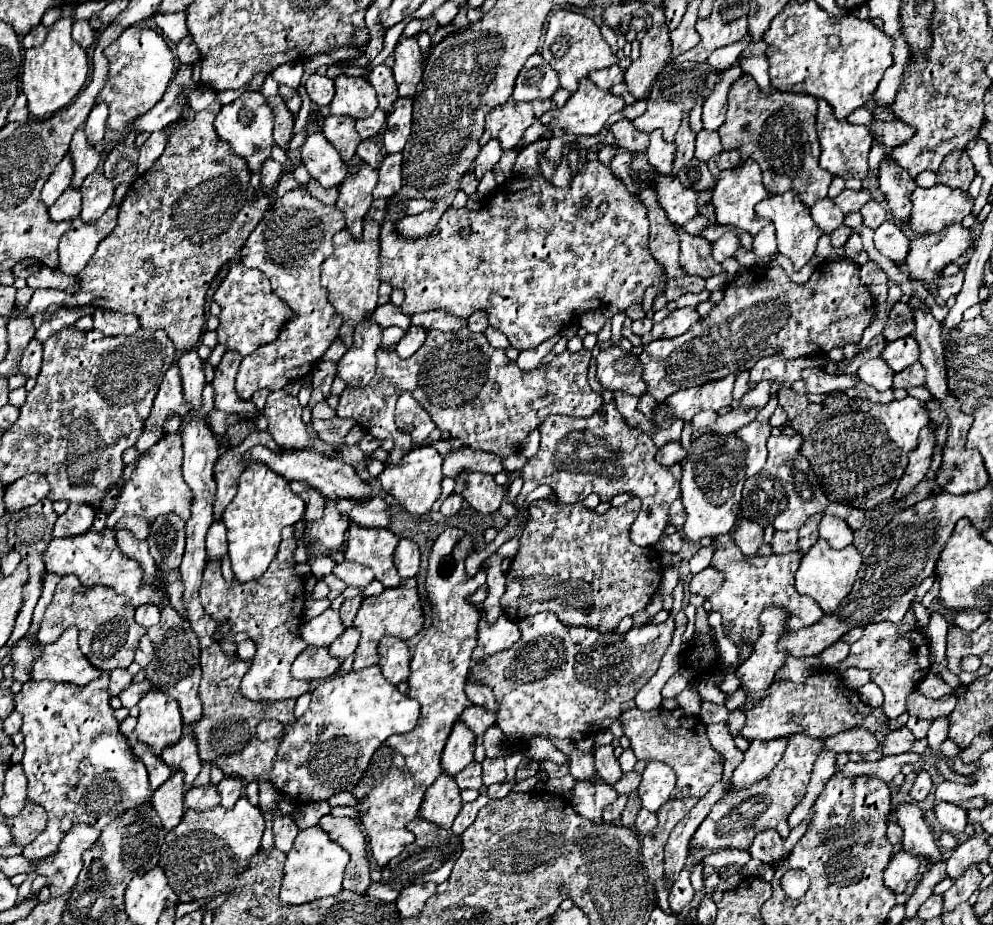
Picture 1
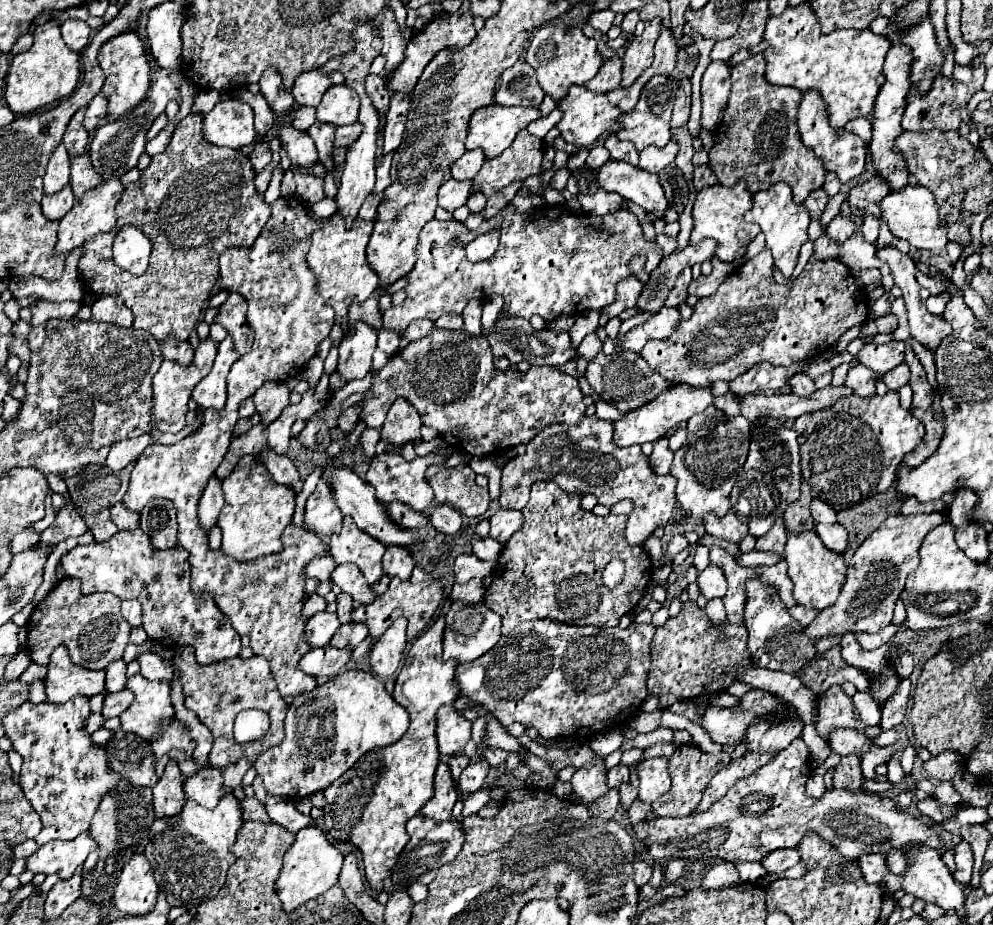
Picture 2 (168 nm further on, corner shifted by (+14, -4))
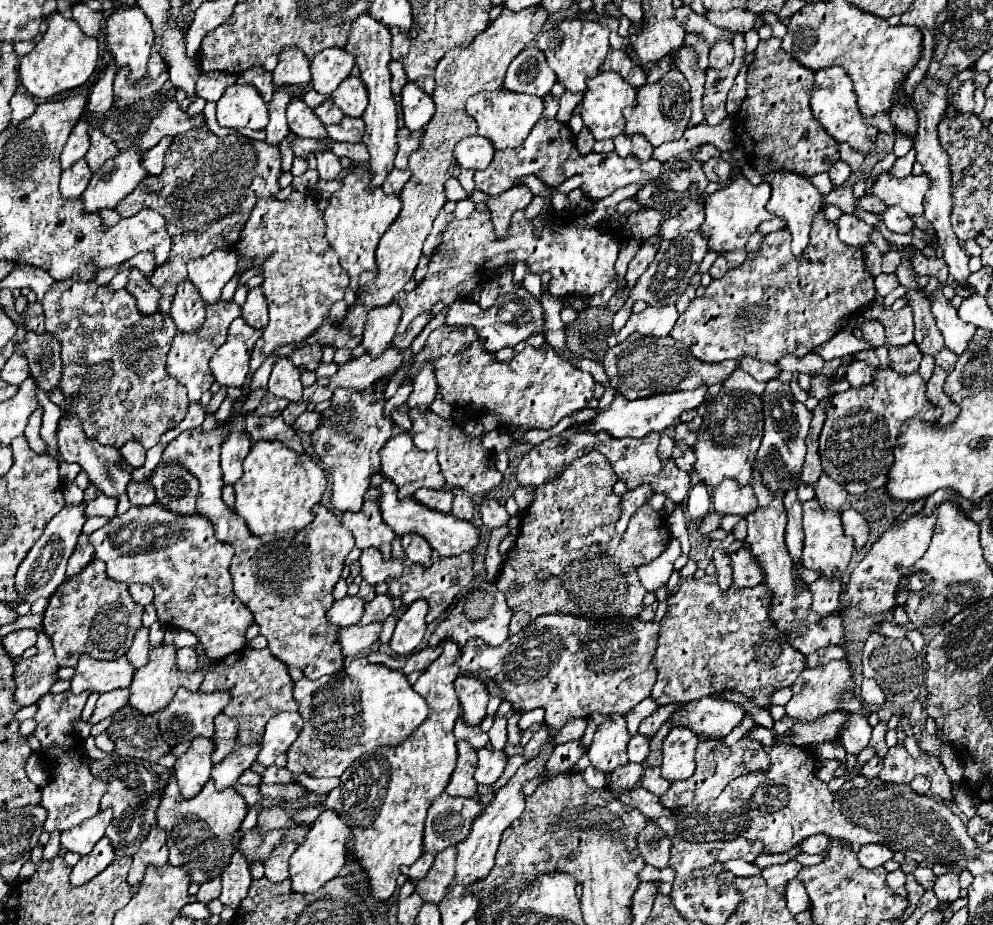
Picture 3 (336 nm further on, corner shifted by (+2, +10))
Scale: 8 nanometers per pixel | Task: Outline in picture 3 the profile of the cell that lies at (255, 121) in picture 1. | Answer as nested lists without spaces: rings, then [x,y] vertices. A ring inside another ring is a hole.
[[[249,84],[229,86],[217,102],[217,122],[235,130],[263,130],[269,122],[267,104]]]

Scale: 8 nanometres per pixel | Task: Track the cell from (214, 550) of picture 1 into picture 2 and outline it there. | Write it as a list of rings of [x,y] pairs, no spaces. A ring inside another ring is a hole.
[[[211,476],[209,484],[199,500],[199,522],[205,530],[209,530],[217,522],[223,502],[225,500],[223,500],[223,490],[221,490],[221,480],[217,476]]]

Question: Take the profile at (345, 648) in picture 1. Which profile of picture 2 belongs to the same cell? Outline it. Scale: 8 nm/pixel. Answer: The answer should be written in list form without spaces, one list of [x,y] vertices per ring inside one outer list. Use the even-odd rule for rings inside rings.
[[[349,622],[349,624],[343,624],[333,640],[331,640],[331,646],[337,646],[337,648],[355,648],[361,640],[367,638],[367,626],[363,622]]]

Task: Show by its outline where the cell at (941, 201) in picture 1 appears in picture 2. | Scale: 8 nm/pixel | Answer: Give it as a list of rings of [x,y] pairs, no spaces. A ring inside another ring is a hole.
[[[905,186],[899,192],[891,192],[881,200],[879,208],[893,236],[907,240],[913,248],[939,252],[947,246],[947,230],[941,228],[937,220],[937,204],[933,200],[933,194],[925,186]]]

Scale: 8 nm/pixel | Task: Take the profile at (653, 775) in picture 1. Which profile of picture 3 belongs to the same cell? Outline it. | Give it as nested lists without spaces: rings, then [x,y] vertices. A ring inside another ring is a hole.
[[[673,726],[663,740],[663,764],[661,774],[665,780],[687,780],[695,770],[697,736],[683,726]]]

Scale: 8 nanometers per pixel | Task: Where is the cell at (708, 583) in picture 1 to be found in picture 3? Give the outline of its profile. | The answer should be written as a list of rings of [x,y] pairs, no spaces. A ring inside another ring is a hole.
[[[741,548],[737,552],[731,552],[729,558],[731,558],[731,568],[733,568],[733,582],[737,588],[751,588],[763,582],[761,578],[763,572],[757,566],[751,552]]]

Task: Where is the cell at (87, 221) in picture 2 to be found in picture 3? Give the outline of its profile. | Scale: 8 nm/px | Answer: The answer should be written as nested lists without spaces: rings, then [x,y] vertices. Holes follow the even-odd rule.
[[[125,150],[105,162],[101,170],[97,170],[83,192],[81,200],[85,212],[95,214],[103,208],[115,208],[135,186],[147,176],[147,170],[139,164],[141,152],[139,150]]]

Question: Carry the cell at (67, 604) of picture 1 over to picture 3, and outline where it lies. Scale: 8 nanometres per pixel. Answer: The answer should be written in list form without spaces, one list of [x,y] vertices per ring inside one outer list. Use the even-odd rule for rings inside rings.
[[[91,560],[77,576],[65,580],[51,596],[49,606],[43,614],[43,632],[51,638],[59,666],[75,668],[79,654],[89,654],[95,660],[113,660],[113,658],[123,656],[129,650],[135,632],[141,628],[141,616],[143,616],[143,606],[133,602],[133,598],[127,590],[127,584],[107,578],[103,562]]]

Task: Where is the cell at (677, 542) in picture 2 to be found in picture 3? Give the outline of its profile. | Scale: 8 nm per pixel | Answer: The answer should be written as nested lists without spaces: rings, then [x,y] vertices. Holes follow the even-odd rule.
[[[709,512],[709,514],[697,524],[697,532],[703,534],[703,536],[707,536],[709,532],[713,532],[713,530],[719,528],[719,522],[721,522],[721,514],[717,514],[717,512]]]

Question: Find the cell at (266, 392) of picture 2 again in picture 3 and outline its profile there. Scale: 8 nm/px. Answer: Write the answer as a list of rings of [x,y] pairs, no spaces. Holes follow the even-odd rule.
[[[279,356],[275,366],[273,366],[267,390],[277,398],[297,402],[301,398],[301,392],[303,392],[299,376],[301,376],[299,368],[293,366],[293,362],[289,362],[285,356]]]

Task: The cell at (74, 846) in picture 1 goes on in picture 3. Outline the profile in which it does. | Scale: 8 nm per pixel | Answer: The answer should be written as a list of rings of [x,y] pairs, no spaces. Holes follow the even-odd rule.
[[[103,810],[95,818],[89,818],[79,826],[61,832],[61,846],[67,852],[77,852],[81,856],[89,854],[93,846],[105,836],[105,828],[111,824],[111,818],[113,818],[113,812]]]

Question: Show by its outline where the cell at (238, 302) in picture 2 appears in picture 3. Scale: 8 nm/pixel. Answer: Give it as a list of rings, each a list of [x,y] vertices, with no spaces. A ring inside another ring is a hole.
[[[251,288],[249,294],[247,294],[247,302],[245,306],[241,308],[241,316],[243,320],[255,328],[255,330],[263,330],[267,326],[267,302],[265,302],[265,296],[261,292],[261,288]]]

